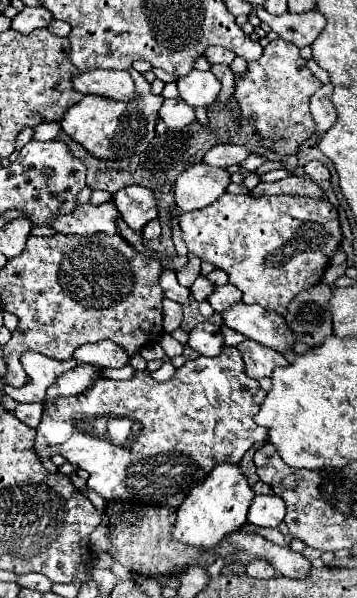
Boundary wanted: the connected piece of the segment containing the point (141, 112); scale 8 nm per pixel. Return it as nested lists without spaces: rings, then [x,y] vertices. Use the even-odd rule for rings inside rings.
[[[129,70],[133,82],[135,82],[135,92],[137,98],[131,102],[115,102],[111,98],[103,98],[97,94],[87,94],[83,96],[81,102],[71,106],[61,120],[61,128],[65,134],[69,134],[75,142],[83,144],[93,156],[97,158],[127,158],[133,152],[143,152],[151,138],[155,136],[155,126],[161,120],[159,110],[163,106],[163,96],[151,94],[151,84],[137,72]]]

